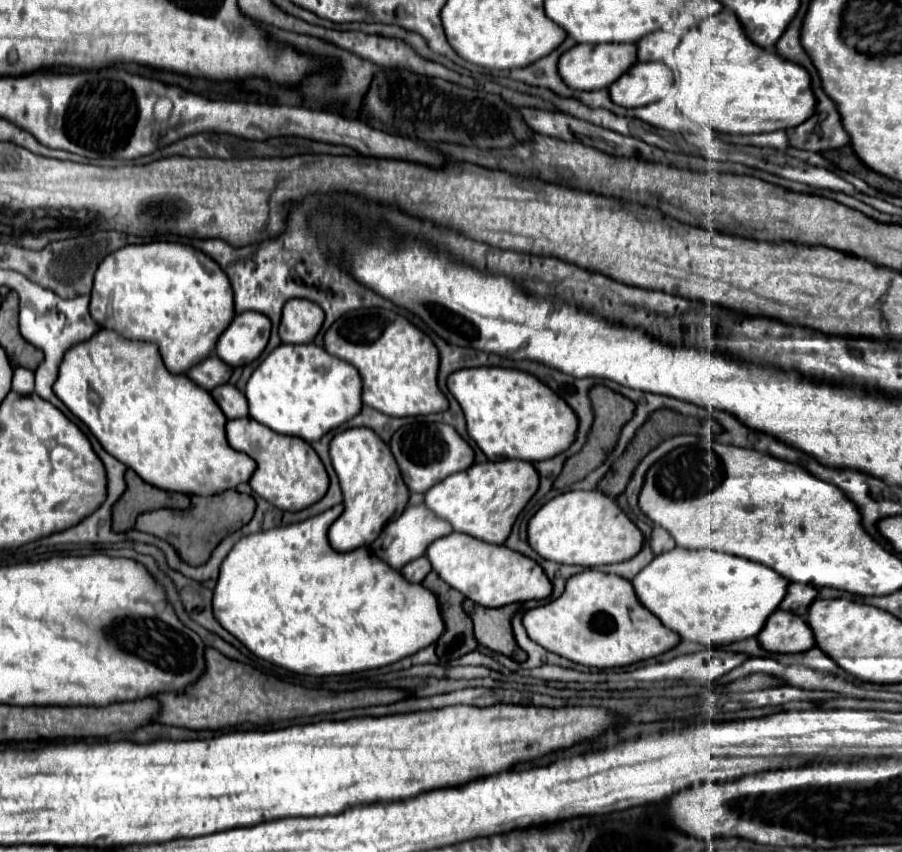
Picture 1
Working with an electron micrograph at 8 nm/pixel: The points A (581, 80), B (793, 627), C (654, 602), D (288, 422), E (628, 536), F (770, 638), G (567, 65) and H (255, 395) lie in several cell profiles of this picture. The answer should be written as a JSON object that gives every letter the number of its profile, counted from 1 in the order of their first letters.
{"A":1,"B":2,"C":3,"D":4,"E":5,"F":2,"G":1,"H":4}

